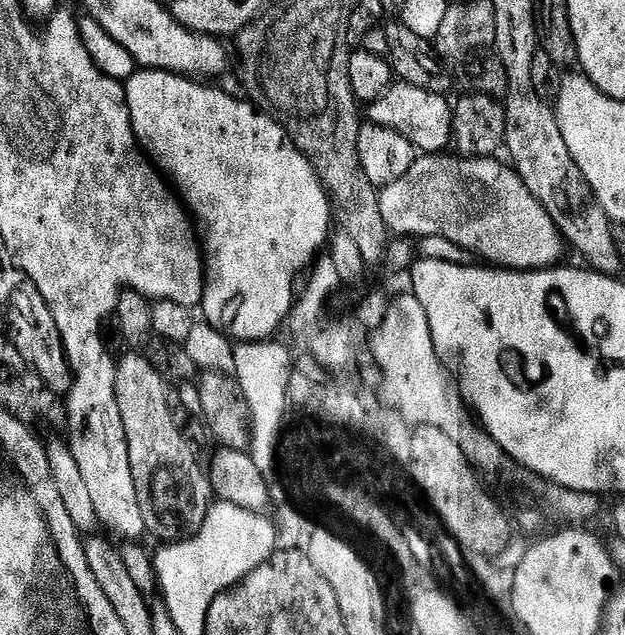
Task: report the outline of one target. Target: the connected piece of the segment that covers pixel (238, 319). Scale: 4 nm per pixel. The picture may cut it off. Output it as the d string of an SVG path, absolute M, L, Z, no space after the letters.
M141 68L126 81L124 90L130 107L130 119L134 127L136 142L150 158L157 170L174 186L181 202L186 206L189 214L194 218L195 228L202 238L202 256L204 258L204 309L203 320L213 325L219 333L226 334L229 339L237 342L262 341L273 336L272 332L280 324L289 320L294 304L294 289L292 284L300 272L303 274L321 256L322 250L329 244L330 234L334 229L334 214L332 204L328 202L328 193L322 187L318 175L299 155L284 157L284 145L286 146L286 134L282 126L273 117L260 112L251 101L231 97L220 89L211 89L211 84L201 83L196 79L189 79L184 75L165 73L158 69Z

